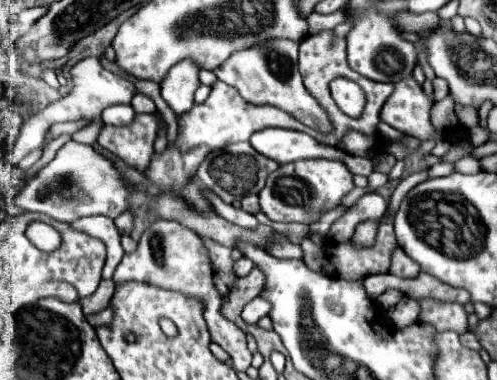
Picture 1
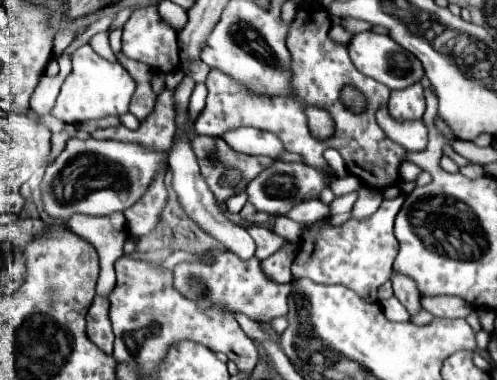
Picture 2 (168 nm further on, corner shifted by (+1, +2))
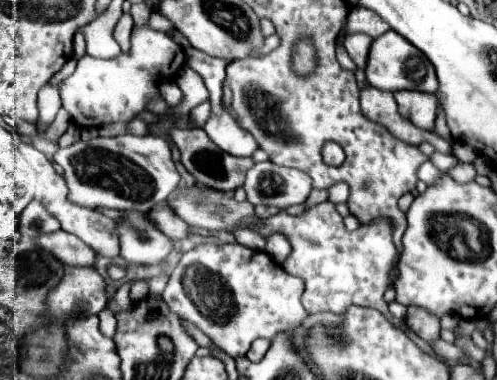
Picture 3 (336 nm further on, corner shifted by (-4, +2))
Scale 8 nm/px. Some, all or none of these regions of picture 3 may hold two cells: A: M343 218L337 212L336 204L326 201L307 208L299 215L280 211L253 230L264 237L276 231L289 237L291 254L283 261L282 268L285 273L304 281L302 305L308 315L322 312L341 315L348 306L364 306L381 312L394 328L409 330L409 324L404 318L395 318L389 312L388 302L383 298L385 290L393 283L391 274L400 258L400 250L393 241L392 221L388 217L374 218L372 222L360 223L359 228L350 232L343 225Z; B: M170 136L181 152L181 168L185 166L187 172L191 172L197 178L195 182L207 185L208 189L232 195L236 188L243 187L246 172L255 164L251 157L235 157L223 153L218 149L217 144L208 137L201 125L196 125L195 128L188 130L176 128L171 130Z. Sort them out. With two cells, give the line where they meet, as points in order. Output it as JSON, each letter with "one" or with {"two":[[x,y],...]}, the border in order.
{"A":"one","B":"one"}

